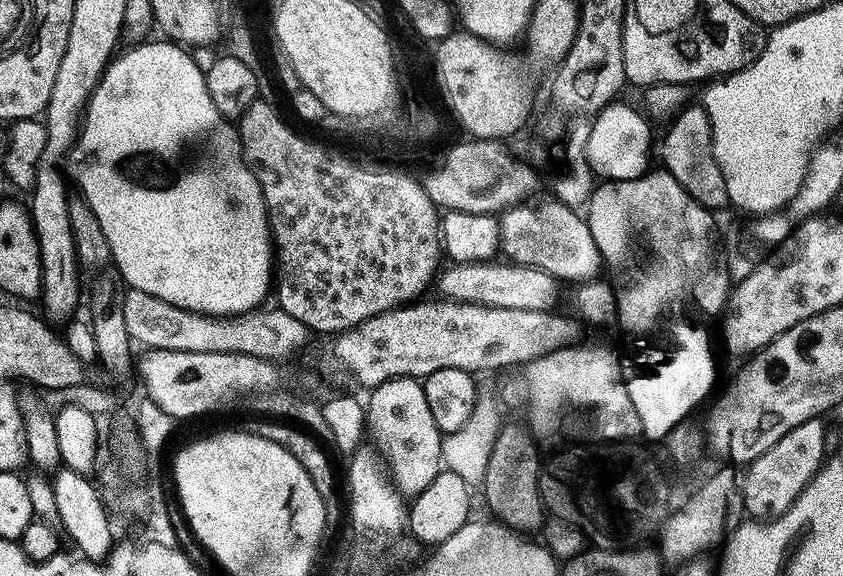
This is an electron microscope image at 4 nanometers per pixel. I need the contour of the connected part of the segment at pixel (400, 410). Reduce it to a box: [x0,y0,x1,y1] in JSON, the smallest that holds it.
[367,377,442,498]

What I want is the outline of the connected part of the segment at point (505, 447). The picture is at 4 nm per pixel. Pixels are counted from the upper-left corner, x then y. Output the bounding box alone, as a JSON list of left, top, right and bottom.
[482,423,546,534]

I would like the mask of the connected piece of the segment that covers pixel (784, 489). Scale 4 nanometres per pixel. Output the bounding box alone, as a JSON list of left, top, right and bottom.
[740,418,826,518]

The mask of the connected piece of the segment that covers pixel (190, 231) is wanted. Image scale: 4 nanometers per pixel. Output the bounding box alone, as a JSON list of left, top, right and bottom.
[74,42,274,318]

